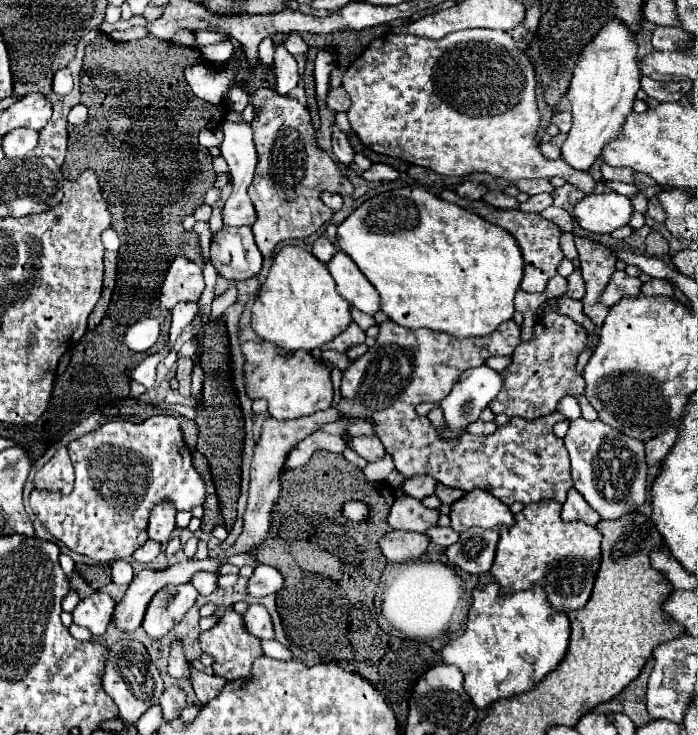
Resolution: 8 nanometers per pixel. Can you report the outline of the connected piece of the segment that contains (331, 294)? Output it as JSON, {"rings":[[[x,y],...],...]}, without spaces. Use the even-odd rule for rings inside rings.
{"rings":[[[284,246],[276,254],[270,274],[252,306],[252,328],[256,334],[266,342],[278,344],[286,354],[294,350],[310,352],[334,340],[350,322],[350,302],[336,292],[326,264],[298,246]]]}

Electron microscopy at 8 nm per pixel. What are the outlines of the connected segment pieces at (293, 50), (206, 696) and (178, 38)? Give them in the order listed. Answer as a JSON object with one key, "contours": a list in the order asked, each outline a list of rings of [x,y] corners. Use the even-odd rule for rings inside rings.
{"contours":[[[[286,36],[286,38],[282,40],[282,44],[284,44],[284,48],[286,48],[290,54],[302,54],[302,56],[306,56],[306,52],[308,52],[308,46],[302,42],[300,36]]],[[[189,665],[192,685],[198,698],[198,704],[203,707],[212,698],[215,698],[223,690],[226,680],[214,674],[208,675],[196,670]]],[[[178,30],[178,32],[174,34],[172,42],[178,44],[178,46],[188,46],[188,48],[196,48],[196,50],[202,48],[202,46],[196,44],[196,34],[194,34],[192,30]]]]}

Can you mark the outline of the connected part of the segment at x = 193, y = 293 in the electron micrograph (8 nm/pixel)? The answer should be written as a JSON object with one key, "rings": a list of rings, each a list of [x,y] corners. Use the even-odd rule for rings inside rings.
{"rings":[[[178,256],[164,278],[162,284],[162,294],[160,294],[160,306],[172,310],[174,304],[192,300],[196,302],[204,290],[204,276],[202,268],[196,266],[194,262],[186,260],[184,256]]]}

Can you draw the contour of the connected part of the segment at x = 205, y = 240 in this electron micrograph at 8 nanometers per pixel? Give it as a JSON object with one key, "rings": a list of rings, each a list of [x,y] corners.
{"rings":[[[196,221],[194,231],[197,233],[201,245],[203,262],[207,262],[210,257],[211,233],[208,222]]]}

